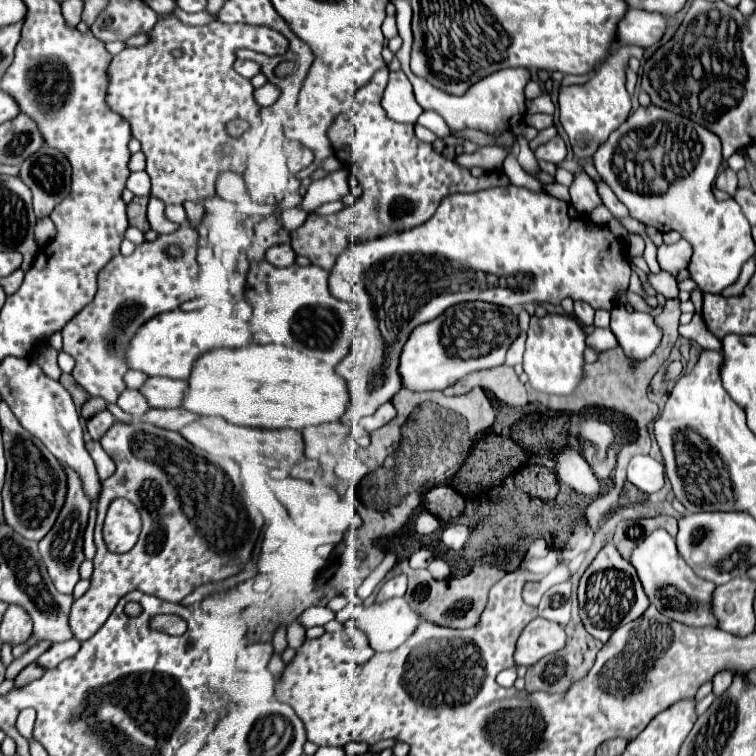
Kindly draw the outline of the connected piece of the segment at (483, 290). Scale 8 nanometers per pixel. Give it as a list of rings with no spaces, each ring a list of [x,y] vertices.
[[[519,186],[451,194],[441,200],[435,216],[425,224],[409,232],[351,244],[337,258],[328,278],[331,294],[351,304],[353,320],[357,324],[351,352],[335,368],[347,382],[351,394],[351,404],[343,420],[355,426],[359,418],[373,414],[379,404],[389,402],[391,396],[401,390],[397,356],[409,338],[409,332],[415,326],[441,316],[449,306],[481,300],[513,310],[531,302],[561,304],[563,298],[571,298],[575,302],[587,302],[595,310],[611,312],[619,294],[629,286],[631,266],[627,260],[627,244],[623,238],[615,236],[607,224],[587,224],[571,206],[573,204],[545,192],[533,192]]]

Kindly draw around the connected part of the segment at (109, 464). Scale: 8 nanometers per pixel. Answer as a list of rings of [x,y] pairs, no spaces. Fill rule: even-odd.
[[[87,442],[87,450],[89,450],[89,454],[91,454],[91,458],[93,458],[95,466],[97,466],[97,472],[101,476],[101,480],[107,480],[115,472],[113,460],[105,454],[105,450],[101,448],[99,442]]]

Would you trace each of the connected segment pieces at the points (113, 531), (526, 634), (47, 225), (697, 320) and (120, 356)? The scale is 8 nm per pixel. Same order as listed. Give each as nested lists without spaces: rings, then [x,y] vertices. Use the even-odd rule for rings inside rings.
[[[113,500],[103,524],[103,540],[109,552],[127,552],[141,532],[141,516],[127,500]]]
[[[535,618],[523,628],[517,640],[515,664],[533,666],[537,664],[537,660],[541,660],[541,656],[557,652],[563,646],[565,646],[565,630],[559,624]]]
[[[45,218],[45,220],[37,220],[37,228],[35,228],[35,238],[37,238],[37,244],[45,244],[49,242],[51,238],[55,236],[55,228],[53,228],[53,222],[51,218]]]
[[[699,312],[693,316],[693,320],[689,324],[679,325],[678,332],[681,336],[697,342],[705,350],[721,350],[721,340],[715,338],[707,330],[707,326],[705,326],[705,322],[703,322]]]
[[[179,228],[173,234],[167,236],[159,236],[155,242],[145,242],[141,246],[135,248],[135,252],[131,256],[115,256],[107,268],[99,274],[99,290],[93,298],[91,304],[87,304],[83,308],[83,312],[79,312],[65,328],[63,328],[63,350],[67,354],[71,354],[75,358],[75,368],[73,368],[73,378],[77,380],[77,384],[81,384],[91,396],[101,396],[107,404],[115,404],[117,396],[125,390],[125,382],[123,376],[129,368],[125,368],[125,346],[129,344],[129,340],[133,338],[133,332],[137,332],[137,328],[161,314],[161,312],[169,312],[179,308],[183,302],[193,300],[197,296],[197,232],[193,228]],[[169,246],[179,246],[181,248],[181,256],[169,256],[167,248]]]

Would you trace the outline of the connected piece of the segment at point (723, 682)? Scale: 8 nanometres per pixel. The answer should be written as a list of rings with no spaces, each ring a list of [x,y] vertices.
[[[719,672],[713,678],[713,694],[715,696],[721,696],[731,686],[731,680],[733,680],[733,674],[731,672]]]

